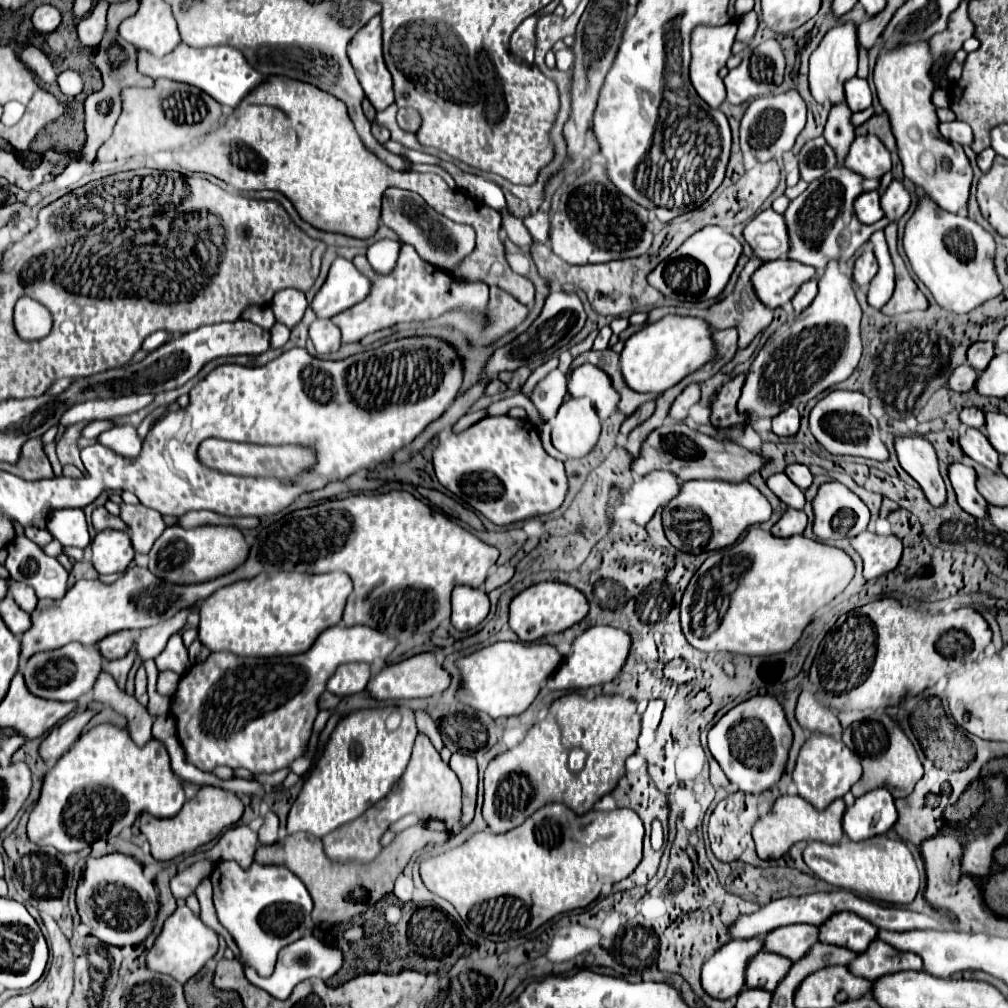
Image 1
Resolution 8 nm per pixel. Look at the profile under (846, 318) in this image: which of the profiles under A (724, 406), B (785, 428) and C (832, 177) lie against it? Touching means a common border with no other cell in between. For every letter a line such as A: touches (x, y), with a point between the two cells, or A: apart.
A: touches (739, 397)
B: touches (785, 409)
C: touches (829, 261)

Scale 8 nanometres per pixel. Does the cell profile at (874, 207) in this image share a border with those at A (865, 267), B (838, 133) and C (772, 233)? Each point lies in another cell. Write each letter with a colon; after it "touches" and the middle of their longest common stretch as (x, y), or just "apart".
A: apart
B: apart
C: apart

